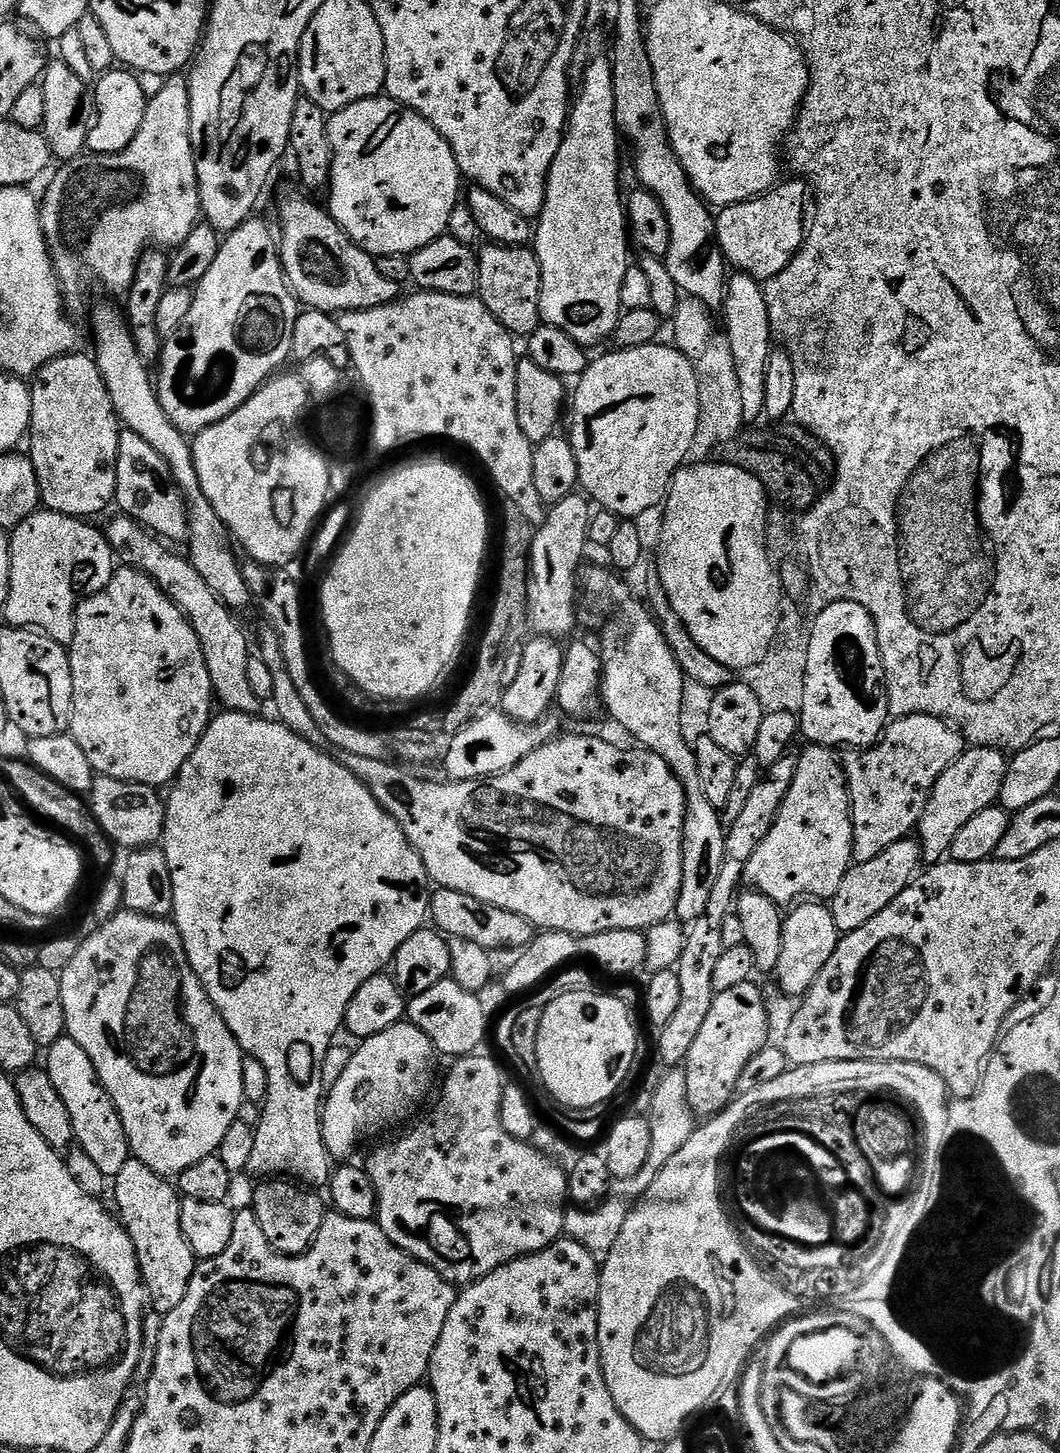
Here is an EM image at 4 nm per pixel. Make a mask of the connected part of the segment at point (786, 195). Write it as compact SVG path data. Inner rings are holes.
M792 178L792 181L790 181L789 184L783 184L784 183L781 183L779 186L773 188L771 192L763 196L756 197L755 200L747 200L741 204L731 204L729 208L723 209L723 211L716 216L716 241L718 241L721 250L724 252L725 261L727 261L727 263L731 265L737 273L744 273L748 276L752 276L753 279L759 282L773 280L775 276L782 274L782 272L790 266L792 259L795 258L801 246L804 244L804 238L806 235L806 216L804 220L804 188L806 192L805 181L800 178Z

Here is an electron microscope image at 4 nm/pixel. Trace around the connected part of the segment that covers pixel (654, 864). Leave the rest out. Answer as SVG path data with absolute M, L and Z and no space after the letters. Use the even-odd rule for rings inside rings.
M595 735L594 737L564 736L561 740L554 740L542 748L533 747L521 764L511 768L509 772L501 772L498 776L488 777L486 782L443 782L444 784L435 784L432 780L419 780L418 777L411 776L408 773L411 771L405 770L399 763L389 762L383 758L375 760L375 755L372 754L359 756L337 751L335 758L339 764L346 766L346 770L353 772L368 787L370 794L374 794L374 798L387 810L390 818L394 818L394 822L402 826L410 846L414 846L414 850L422 858L428 871L428 879L433 885L461 892L470 898L481 900L484 904L518 914L537 929L584 936L608 931L640 932L649 930L655 924L671 921L682 890L684 823L688 813L684 787L678 782L670 766L662 762L662 758L643 750L635 751L616 749Z

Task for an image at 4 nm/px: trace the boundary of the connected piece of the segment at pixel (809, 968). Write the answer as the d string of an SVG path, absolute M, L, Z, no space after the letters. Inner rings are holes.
M800 902L791 909L792 912L783 917L782 958L778 958L778 966L774 979L780 983L780 988L788 996L803 998L810 990L814 978L830 962L834 950L840 945L841 933L836 928L831 907L824 908L820 902Z

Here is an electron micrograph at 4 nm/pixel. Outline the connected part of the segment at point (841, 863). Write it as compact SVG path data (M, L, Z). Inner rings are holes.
M808 746L804 753L799 753L797 776L790 786L780 812L776 816L772 829L765 840L754 850L753 857L744 870L743 883L749 889L760 892L779 906L795 905L805 898L831 898L842 886L848 869L854 861L854 830L852 829L852 804L848 792L848 782L844 768L837 753L830 748Z

